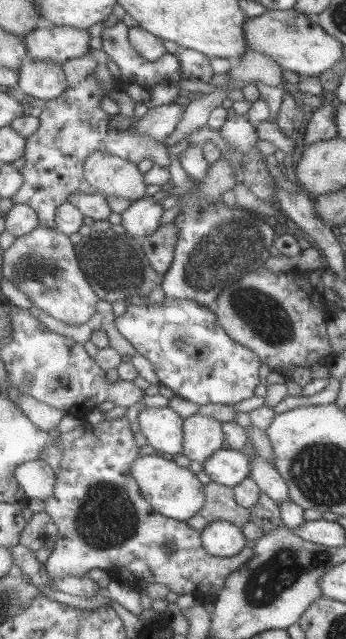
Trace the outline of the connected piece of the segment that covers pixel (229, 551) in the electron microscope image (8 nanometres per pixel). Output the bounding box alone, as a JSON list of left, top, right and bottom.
[202,521,247,557]

